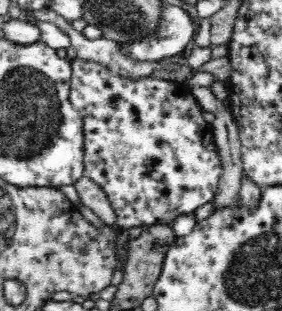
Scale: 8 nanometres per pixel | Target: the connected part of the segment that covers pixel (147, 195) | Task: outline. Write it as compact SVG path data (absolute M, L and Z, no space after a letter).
M80 56L71 60L71 82L69 101L72 106L80 113L83 121L83 176L97 183L103 193L106 194L107 201L110 202L111 209L115 213L115 225L124 232L132 229L132 227L153 227L176 221L180 215L194 214L198 207L215 202L216 195L220 191L220 179L222 171L224 171L224 162L218 146L214 143L214 126L206 121L204 117L205 109L194 98L192 88L186 82L178 83L178 81L164 81L164 79L156 79L151 74L145 76L122 76L118 72L112 72L108 64L98 62L98 60L86 60Z

